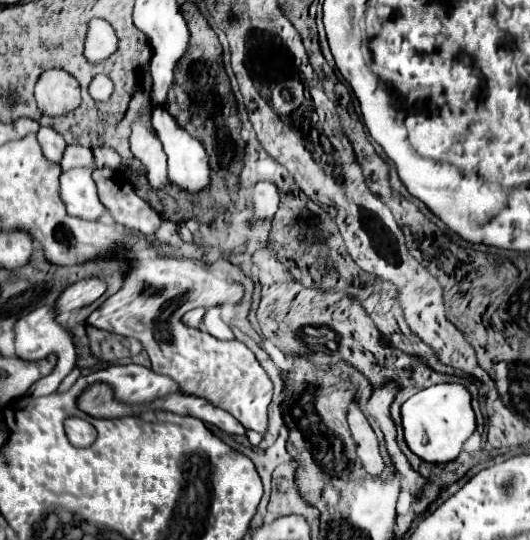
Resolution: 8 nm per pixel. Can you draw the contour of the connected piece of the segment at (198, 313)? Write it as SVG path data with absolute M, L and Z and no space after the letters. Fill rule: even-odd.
M193 309L193 311L189 311L189 313L183 317L183 323L185 323L187 327L201 327L203 315L205 315L205 309Z

